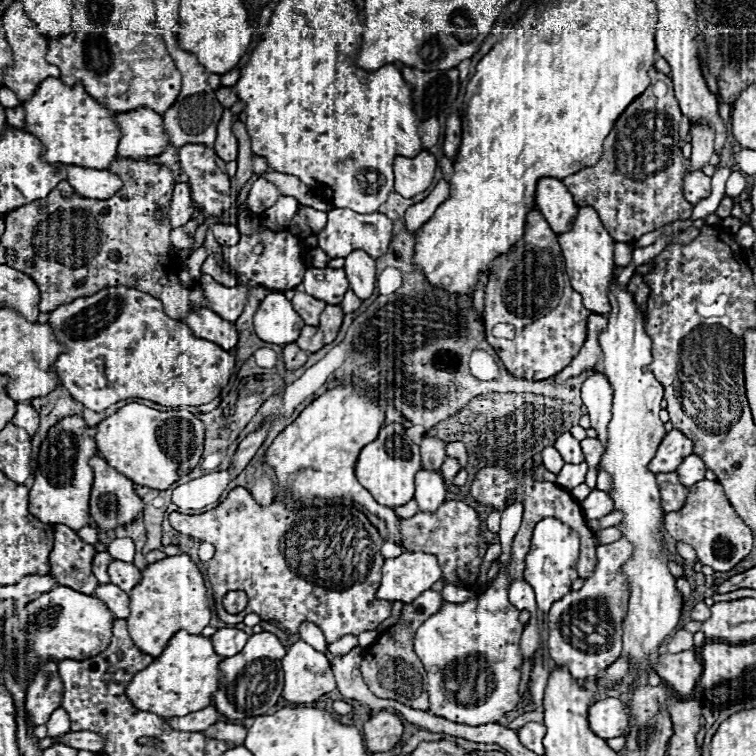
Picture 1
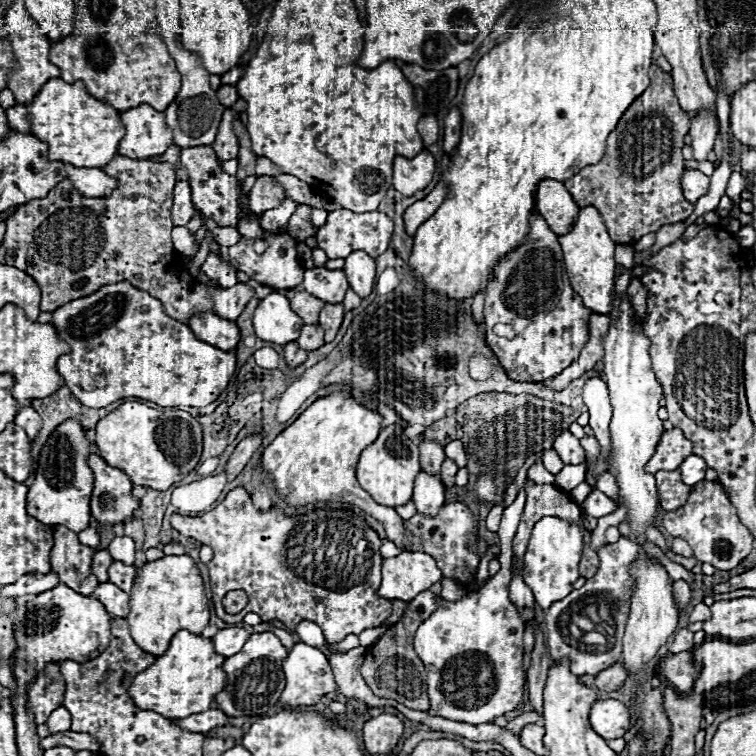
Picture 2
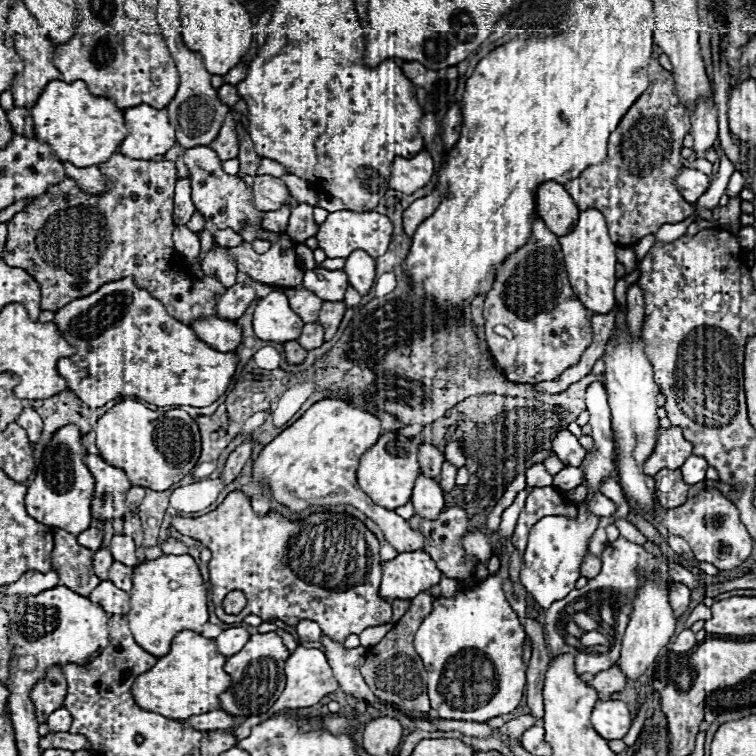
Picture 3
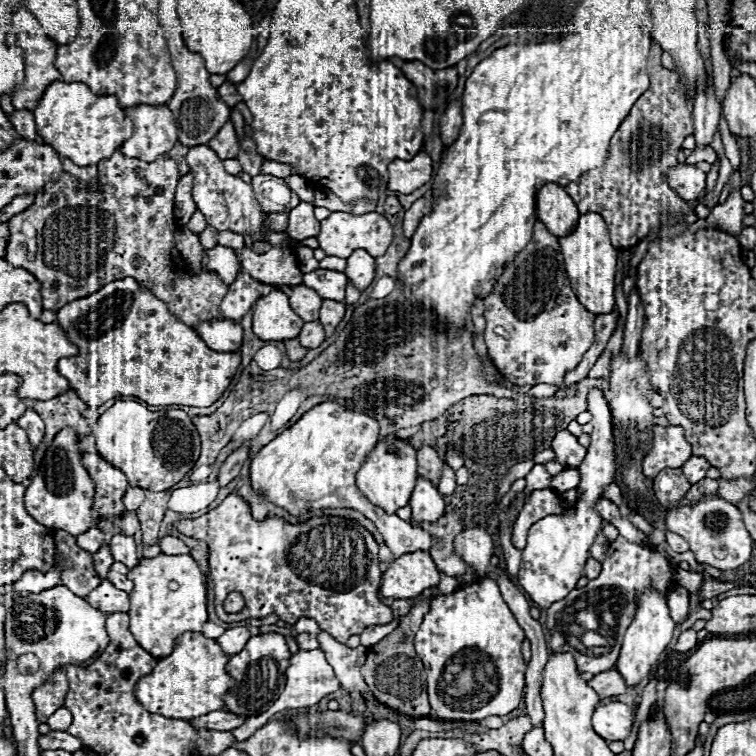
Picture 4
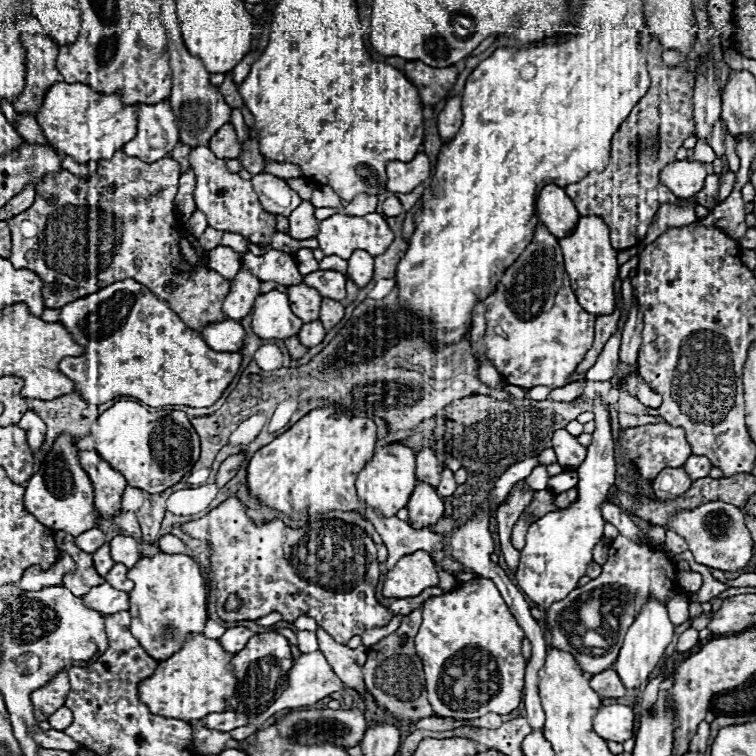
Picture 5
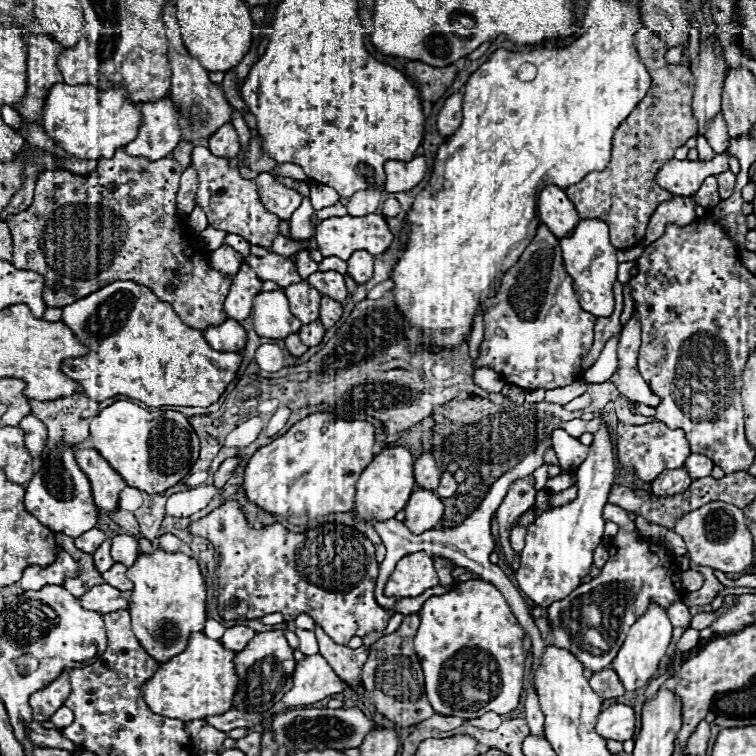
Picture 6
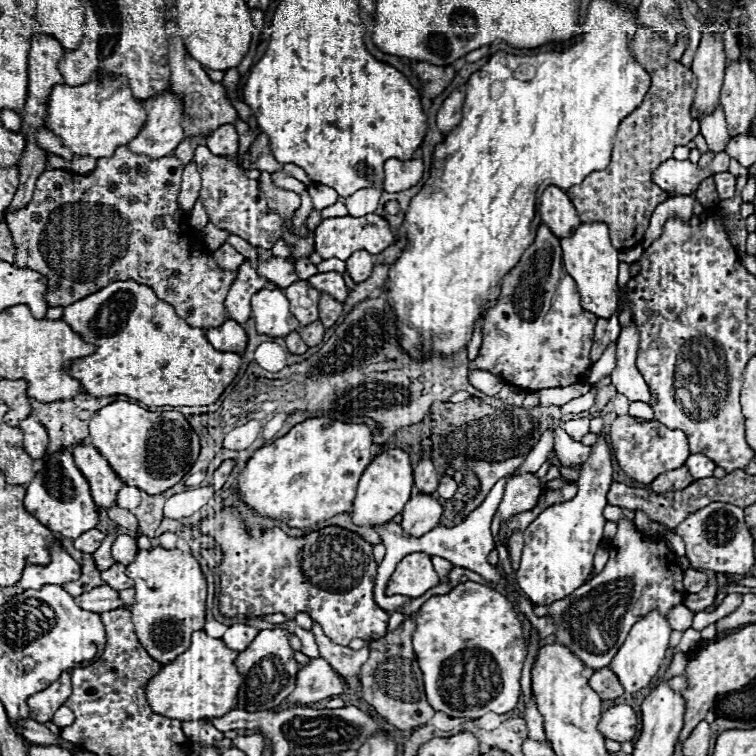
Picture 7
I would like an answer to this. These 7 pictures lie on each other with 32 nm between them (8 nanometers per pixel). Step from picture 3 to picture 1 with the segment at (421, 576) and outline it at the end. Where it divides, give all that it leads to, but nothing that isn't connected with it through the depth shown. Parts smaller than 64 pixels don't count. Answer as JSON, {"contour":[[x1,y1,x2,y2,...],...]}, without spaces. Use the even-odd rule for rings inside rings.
{"contour":[[402,552,396,558,384,560,382,584,376,596,410,604,440,578,442,570,436,556,426,552]]}

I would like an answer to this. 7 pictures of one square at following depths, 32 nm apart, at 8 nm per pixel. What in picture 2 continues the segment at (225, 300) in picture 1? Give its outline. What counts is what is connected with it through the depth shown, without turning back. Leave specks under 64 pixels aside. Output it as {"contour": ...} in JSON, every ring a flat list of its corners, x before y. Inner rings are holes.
{"contour":[[238,282,232,288,210,290,210,294,214,300,216,316,234,322,244,312,250,298,254,298,254,288,248,282]]}

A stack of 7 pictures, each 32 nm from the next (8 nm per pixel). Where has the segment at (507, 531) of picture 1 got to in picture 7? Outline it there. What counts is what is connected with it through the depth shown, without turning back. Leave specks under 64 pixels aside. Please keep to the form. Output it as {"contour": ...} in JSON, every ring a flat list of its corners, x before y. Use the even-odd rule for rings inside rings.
{"contour":[[464,582,444,596,426,600,410,618,416,622,412,646,422,670,428,704,436,712,454,718,480,718,486,712,506,714,516,708,526,638,506,596,492,588]]}

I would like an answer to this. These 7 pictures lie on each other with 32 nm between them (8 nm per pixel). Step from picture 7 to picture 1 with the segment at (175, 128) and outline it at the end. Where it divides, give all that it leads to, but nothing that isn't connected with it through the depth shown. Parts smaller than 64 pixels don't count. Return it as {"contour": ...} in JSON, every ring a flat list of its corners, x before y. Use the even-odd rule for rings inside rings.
{"contour":[[150,108,122,112,116,120,122,126,118,144,120,158,152,158,162,154,170,144,170,136,164,130,164,116]]}

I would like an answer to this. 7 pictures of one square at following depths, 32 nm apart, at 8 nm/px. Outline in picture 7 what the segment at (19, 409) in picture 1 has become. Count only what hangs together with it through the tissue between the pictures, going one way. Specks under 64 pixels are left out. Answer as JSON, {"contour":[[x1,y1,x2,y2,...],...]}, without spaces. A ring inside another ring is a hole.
{"contour":[[28,416,18,426,24,430,24,450,34,460,42,458,44,452,46,452,46,446,48,446,48,436,46,436,44,426,34,416]]}

